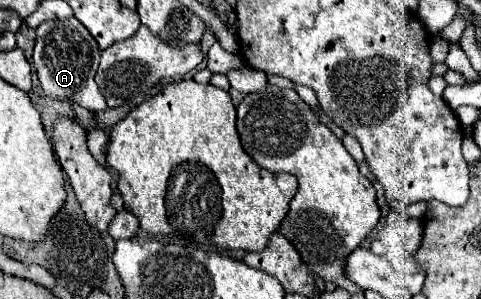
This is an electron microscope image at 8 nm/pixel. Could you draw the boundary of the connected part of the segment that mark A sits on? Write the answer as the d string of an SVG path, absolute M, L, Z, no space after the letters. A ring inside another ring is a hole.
M71 16L67 20L47 20L41 26L37 26L35 32L37 40L33 50L33 64L45 96L53 100L75 102L91 112L107 110L105 98L93 80L99 68L101 48L89 34L89 30L77 18Z

